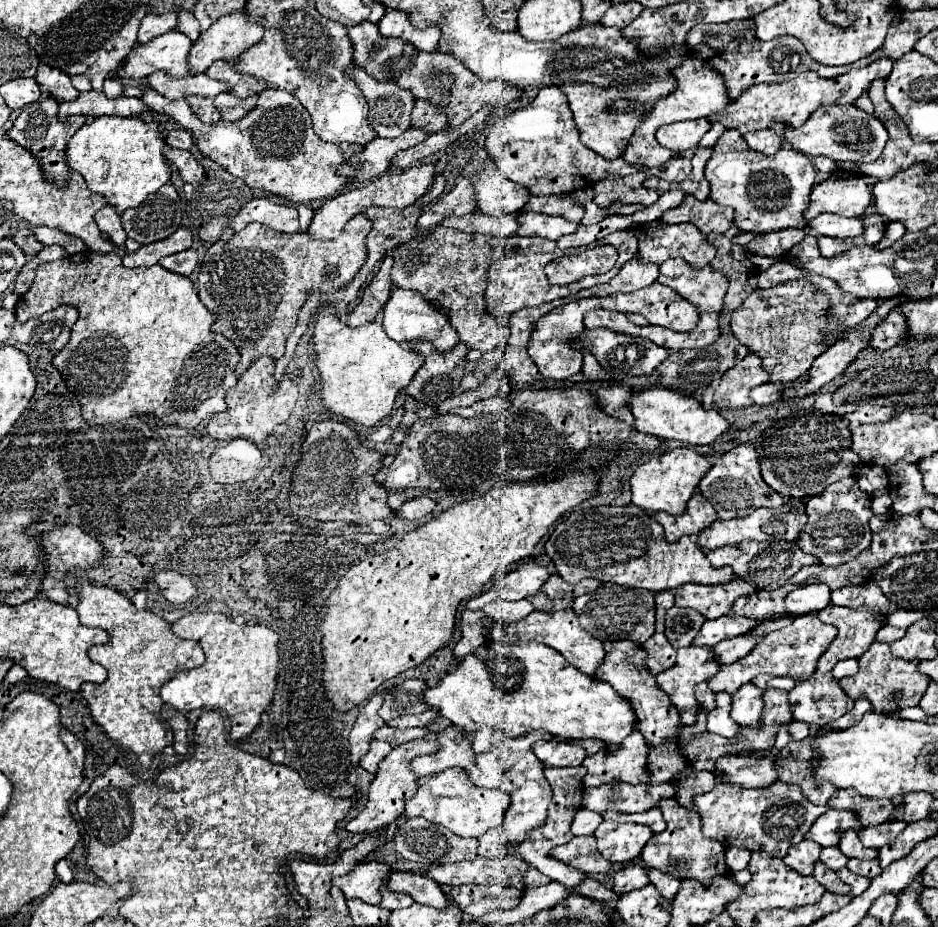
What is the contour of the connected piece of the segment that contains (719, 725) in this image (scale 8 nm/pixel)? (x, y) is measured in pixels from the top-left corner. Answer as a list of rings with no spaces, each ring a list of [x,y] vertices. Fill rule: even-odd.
[[[720,692],[720,694],[716,694],[716,702],[718,702],[718,706],[708,716],[708,726],[706,726],[708,732],[724,736],[724,738],[736,738],[740,728],[730,718],[730,704],[732,704],[730,696],[726,692]]]

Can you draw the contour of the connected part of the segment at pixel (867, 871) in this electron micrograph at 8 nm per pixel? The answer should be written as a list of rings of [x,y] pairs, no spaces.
[[[850,858],[848,860],[848,870],[854,872],[854,874],[860,874],[860,876],[866,876],[866,878],[874,878],[882,872],[878,860],[856,860],[856,858]]]

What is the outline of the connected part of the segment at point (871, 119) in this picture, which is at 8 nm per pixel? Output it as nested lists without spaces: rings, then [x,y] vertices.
[[[824,106],[818,108],[802,128],[784,128],[784,136],[792,148],[808,156],[828,156],[836,162],[866,164],[878,160],[888,140],[888,132],[876,116],[862,112],[856,106]]]

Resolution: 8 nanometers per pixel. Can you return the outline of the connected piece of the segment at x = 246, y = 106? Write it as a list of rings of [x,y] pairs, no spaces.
[[[224,92],[214,98],[214,106],[220,110],[222,120],[228,120],[228,122],[236,122],[240,116],[246,116],[256,106],[256,102],[258,102],[258,94],[248,98],[238,98]]]

